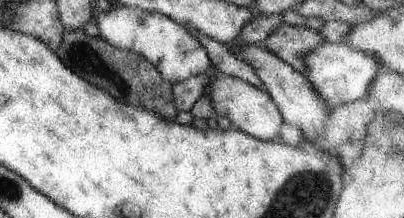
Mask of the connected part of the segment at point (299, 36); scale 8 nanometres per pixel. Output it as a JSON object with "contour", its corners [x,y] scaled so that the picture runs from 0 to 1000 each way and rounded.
{"contour":[[[696,106],[653,188],[663,234],[718,294],[740,339],[752,326],[748,266],[760,239],[804,197],[785,133],[728,124],[710,106]]]}

